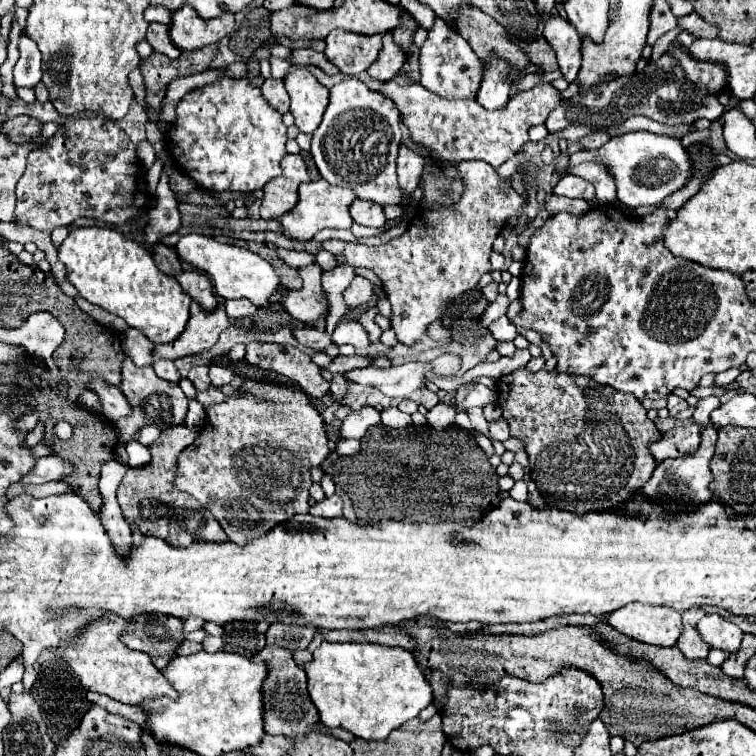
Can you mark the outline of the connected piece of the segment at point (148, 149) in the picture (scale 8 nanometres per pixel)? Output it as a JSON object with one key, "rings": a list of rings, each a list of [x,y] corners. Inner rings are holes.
{"rings":[[[140,141],[138,143],[138,147],[136,147],[136,155],[144,161],[144,165],[150,169],[152,167],[152,163],[156,161],[156,155],[154,155],[154,149],[152,149],[152,145],[148,143],[148,141]]]}

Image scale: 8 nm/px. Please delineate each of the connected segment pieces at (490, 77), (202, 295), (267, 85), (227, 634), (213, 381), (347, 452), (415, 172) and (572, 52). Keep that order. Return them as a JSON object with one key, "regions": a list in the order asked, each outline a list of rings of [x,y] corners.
{"regions":[[[[492,61],[484,67],[484,79],[478,91],[478,103],[482,103],[484,109],[496,111],[504,109],[508,95],[510,95],[510,77],[508,77],[510,65],[506,61]]],[[[182,271],[178,275],[178,283],[204,309],[204,313],[212,313],[214,307],[218,305],[216,297],[212,293],[212,285],[210,285],[210,281],[208,281],[206,275],[202,275],[198,271]]],[[[266,79],[262,85],[262,95],[264,99],[280,113],[286,113],[290,109],[290,97],[284,89],[284,83],[278,79]]],[[[230,621],[222,625],[224,629],[224,651],[238,653],[244,657],[254,657],[264,645],[266,639],[262,633],[256,631],[254,621]]],[[[210,365],[210,385],[212,385],[212,387],[228,385],[232,379],[234,379],[234,373],[232,373],[228,367]]],[[[350,439],[350,440],[339,440],[337,442],[336,453],[339,456],[351,456],[361,449],[361,441]]],[[[402,145],[398,155],[398,181],[406,195],[410,195],[418,187],[422,171],[424,171],[424,157]]],[[[548,17],[544,25],[546,25],[544,37],[552,45],[552,49],[556,51],[562,77],[566,81],[574,81],[580,71],[580,61],[582,61],[578,33],[562,17]]]]}

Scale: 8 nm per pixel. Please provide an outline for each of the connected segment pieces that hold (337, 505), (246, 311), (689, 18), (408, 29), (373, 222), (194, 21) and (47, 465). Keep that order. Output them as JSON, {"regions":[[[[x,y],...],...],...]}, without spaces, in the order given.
{"regions":[[[[338,495],[326,497],[324,501],[316,503],[314,507],[310,507],[310,515],[314,517],[324,517],[324,519],[334,519],[342,515],[342,499]]],[[[234,299],[234,301],[226,301],[226,313],[228,313],[228,317],[232,317],[232,319],[242,319],[242,317],[252,317],[256,311],[258,311],[258,307],[254,305],[254,303],[250,303],[250,301],[246,301],[246,299]]],[[[696,13],[680,17],[678,27],[682,31],[688,31],[690,35],[694,35],[698,39],[714,39],[718,35],[718,29],[712,25],[706,25],[706,21],[702,21],[702,17],[698,17]]],[[[402,9],[402,21],[400,25],[392,31],[392,37],[394,37],[394,43],[402,49],[402,53],[406,53],[406,57],[412,55],[412,39],[414,39],[414,31],[418,29],[418,21]]],[[[356,199],[350,205],[350,215],[354,219],[354,223],[358,225],[366,225],[366,227],[384,227],[386,225],[386,217],[382,207],[370,203],[370,201],[362,201]]],[[[182,5],[182,9],[176,9],[170,23],[170,39],[182,51],[194,51],[218,43],[232,31],[232,13],[224,13],[222,17],[214,19],[202,19],[194,9],[190,9],[190,5]]],[[[56,455],[40,457],[34,463],[34,469],[22,477],[22,483],[46,483],[46,481],[60,481],[72,471],[72,465],[68,461],[62,461]]]]}

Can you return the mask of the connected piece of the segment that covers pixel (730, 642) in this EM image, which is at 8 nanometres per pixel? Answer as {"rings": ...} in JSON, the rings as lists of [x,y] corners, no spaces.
{"rings":[[[706,615],[700,623],[698,623],[698,631],[702,635],[702,639],[716,649],[728,651],[728,653],[736,653],[740,649],[742,643],[742,629],[730,621],[726,621],[720,615]]]}

